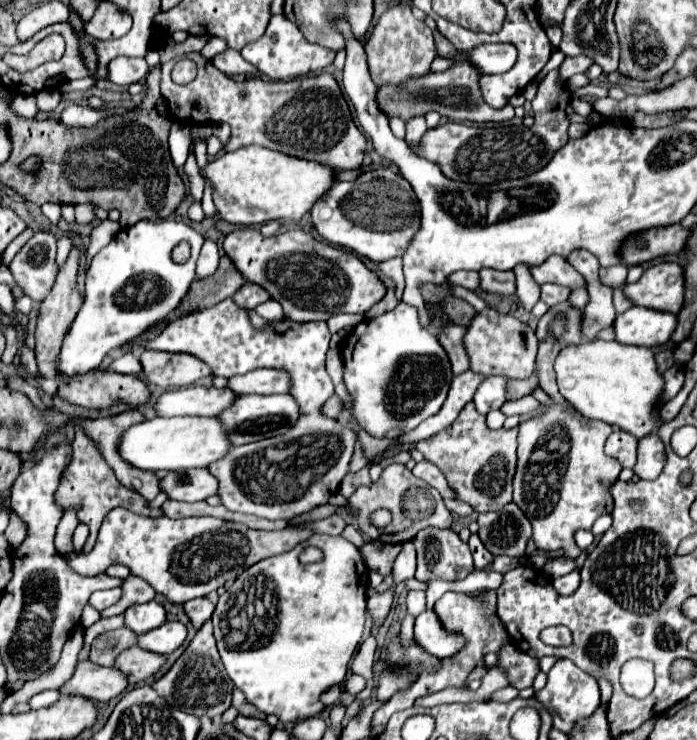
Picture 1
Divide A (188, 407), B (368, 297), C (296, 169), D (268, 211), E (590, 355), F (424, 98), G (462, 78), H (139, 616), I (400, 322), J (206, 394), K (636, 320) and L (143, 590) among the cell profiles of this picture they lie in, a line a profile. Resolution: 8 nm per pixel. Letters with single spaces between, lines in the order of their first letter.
A J
B
C D
E
F G
H
I
K
L

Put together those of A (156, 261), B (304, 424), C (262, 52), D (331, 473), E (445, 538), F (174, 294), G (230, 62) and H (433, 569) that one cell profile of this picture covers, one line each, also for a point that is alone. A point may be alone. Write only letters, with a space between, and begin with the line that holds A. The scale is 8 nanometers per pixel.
A F
B D
C
E H
G

